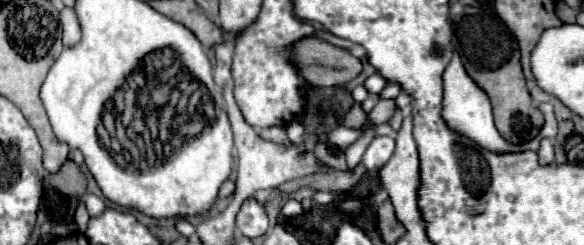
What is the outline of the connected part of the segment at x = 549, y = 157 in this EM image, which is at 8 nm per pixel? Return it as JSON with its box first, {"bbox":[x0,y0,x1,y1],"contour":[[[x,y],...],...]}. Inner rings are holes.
{"bbox":[539,140,553,164],"contour":[[[541,140],[541,148],[539,148],[539,162],[541,164],[553,164],[553,144],[551,140]]]}

